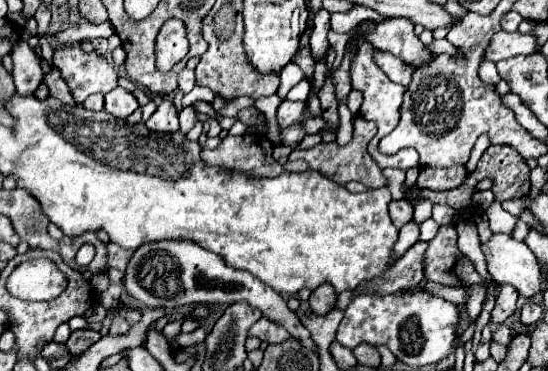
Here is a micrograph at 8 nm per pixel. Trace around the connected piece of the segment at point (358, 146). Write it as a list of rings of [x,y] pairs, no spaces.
[[[356,116],[356,128],[353,130],[353,140],[347,144],[347,146],[339,146],[337,142],[321,142],[309,150],[301,150],[301,148],[295,148],[291,154],[289,154],[289,160],[297,160],[297,158],[303,158],[309,162],[309,168],[311,170],[319,170],[321,174],[329,176],[331,180],[335,180],[337,184],[347,184],[351,180],[357,180],[357,182],[363,182],[365,186],[369,188],[381,188],[385,184],[385,178],[381,174],[381,168],[375,164],[375,160],[367,154],[367,144],[369,140],[377,134],[377,126],[367,122],[361,116]]]

